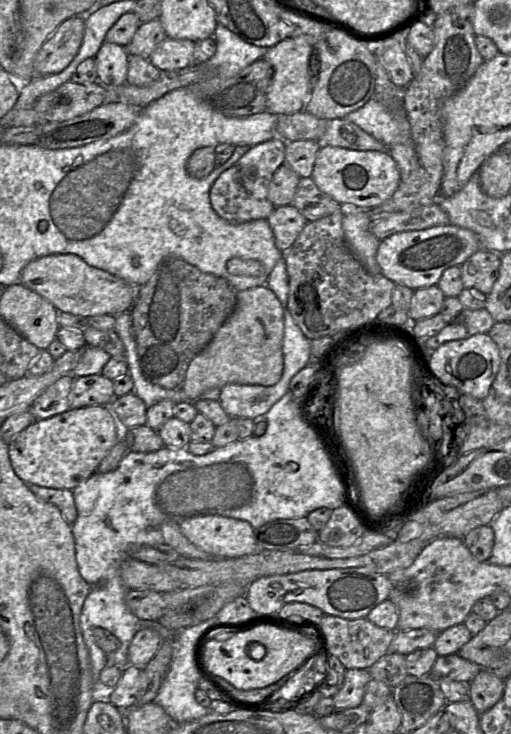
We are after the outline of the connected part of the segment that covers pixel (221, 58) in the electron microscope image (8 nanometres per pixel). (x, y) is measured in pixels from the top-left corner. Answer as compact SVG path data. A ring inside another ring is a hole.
M217 24L213 37L217 49L206 64L212 69L212 77L228 79L244 68L262 59L269 48L255 46L242 40L222 24Z

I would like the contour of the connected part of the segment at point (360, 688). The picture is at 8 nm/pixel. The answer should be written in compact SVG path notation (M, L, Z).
M346 669L342 688L333 698L334 708L353 708L362 704L371 675L365 669Z

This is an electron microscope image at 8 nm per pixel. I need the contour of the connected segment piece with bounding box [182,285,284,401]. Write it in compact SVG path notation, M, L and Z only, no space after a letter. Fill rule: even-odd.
M266 285L239 291L230 317L188 366L182 388L188 400L230 383L275 385L284 370L283 338L284 313L276 294Z

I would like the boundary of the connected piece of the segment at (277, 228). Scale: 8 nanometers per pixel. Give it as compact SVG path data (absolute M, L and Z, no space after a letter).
M293 205L275 207L267 220L274 234L275 244L281 251L292 246L308 222Z

